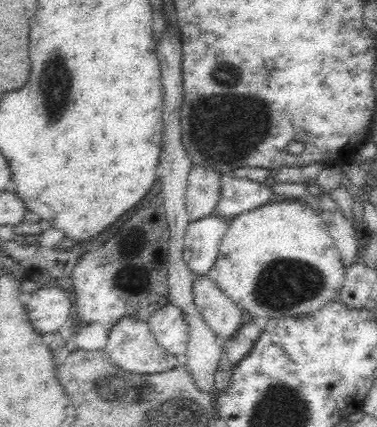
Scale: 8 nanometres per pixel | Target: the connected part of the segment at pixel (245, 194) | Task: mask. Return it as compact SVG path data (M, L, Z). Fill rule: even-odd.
M221 173L221 199L215 212L222 218L231 218L268 204L274 198L271 186L261 180L246 180L232 173Z

